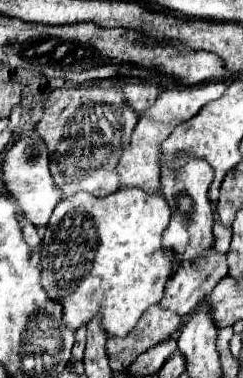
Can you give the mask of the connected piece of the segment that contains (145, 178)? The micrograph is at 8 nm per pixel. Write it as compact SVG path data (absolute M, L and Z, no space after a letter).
M164 91L158 101L144 113L144 117L138 121L130 145L124 149L120 163L118 163L118 175L122 187L138 187L146 193L158 193L160 191L160 145L162 141L174 131L176 123L188 121L194 117L206 103L212 99L218 99L224 91Z

